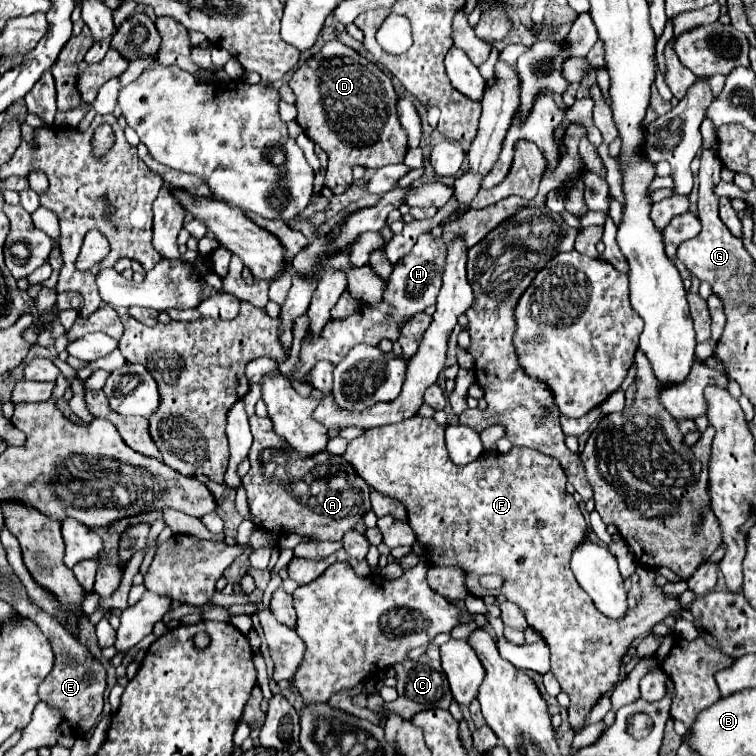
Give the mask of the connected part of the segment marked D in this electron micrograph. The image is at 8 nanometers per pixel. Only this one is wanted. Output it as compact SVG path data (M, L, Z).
M331 40L317 56L311 56L295 70L289 86L297 96L299 126L329 156L325 186L331 188L333 194L341 194L353 182L351 168L357 164L365 168L383 168L403 162L407 154L407 136L397 120L393 82L367 58Z

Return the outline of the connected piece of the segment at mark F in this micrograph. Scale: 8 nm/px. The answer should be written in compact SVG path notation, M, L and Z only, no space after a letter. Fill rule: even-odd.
M417 414L411 420L403 420L393 426L365 430L347 444L343 458L367 484L377 488L381 494L393 496L405 504L409 526L415 530L419 542L429 550L429 564L463 568L467 572L465 584L469 594L481 596L483 588L479 584L479 576L483 574L499 574L503 578L503 586L497 594L517 604L523 610L529 626L535 628L551 648L551 672L559 680L561 690L571 698L569 722L573 730L581 728L587 710L603 694L615 688L619 680L621 658L625 656L631 642L647 634L671 612L681 610L679 594L665 594L663 588L655 584L653 570L641 564L635 572L639 576L643 594L639 604L631 608L627 616L621 620L611 620L595 608L593 600L587 596L587 592L583 592L583 588L579 588L579 582L569 568L571 550L583 542L587 522L575 498L565 490L567 480L563 468L559 468L559 462L551 460L551 456L543 456L543 452L535 452L535 448L511 448L509 454L483 452L479 460L467 466L457 466L451 462L445 446L445 428L439 426L433 418ZM535 520L543 520L545 526L535 530Z

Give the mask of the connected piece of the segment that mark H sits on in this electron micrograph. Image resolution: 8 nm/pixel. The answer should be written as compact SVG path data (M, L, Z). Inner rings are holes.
M421 234L417 244L413 246L413 250L395 264L393 274L391 274L389 282L385 284L383 300L379 304L373 304L369 308L363 306L361 310L357 310L353 316L349 316L345 320L329 320L327 326L323 328L321 338L315 344L309 344L307 340L303 340L301 360L295 368L295 378L299 382L303 382L303 376L307 372L311 372L311 368L319 360L329 360L333 364L339 364L349 354L349 350L357 344L377 346L383 338L395 342L399 336L399 328L405 322L405 316L409 318L409 316L423 312L425 308L435 304L437 292L441 288L445 256L447 256L447 250L445 250L445 244L441 242L441 238L435 238L433 234Z

